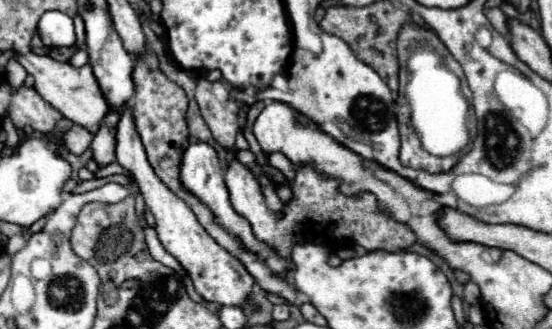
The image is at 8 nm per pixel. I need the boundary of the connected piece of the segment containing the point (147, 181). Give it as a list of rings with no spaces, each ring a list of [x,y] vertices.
[[[126,109],[122,113],[116,139],[118,139],[118,143],[116,143],[118,163],[134,175],[134,181],[138,183],[138,187],[146,199],[146,209],[156,219],[158,239],[162,241],[164,249],[168,253],[172,253],[178,259],[178,263],[188,271],[198,295],[204,297],[206,301],[214,301],[220,305],[236,305],[240,309],[250,309],[250,295],[252,295],[254,277],[246,271],[246,267],[234,255],[230,255],[224,247],[220,247],[208,235],[208,231],[200,225],[200,221],[196,219],[192,209],[158,179],[158,175],[154,173],[152,165],[146,159],[146,151],[140,141],[140,135],[136,133],[130,109]]]

